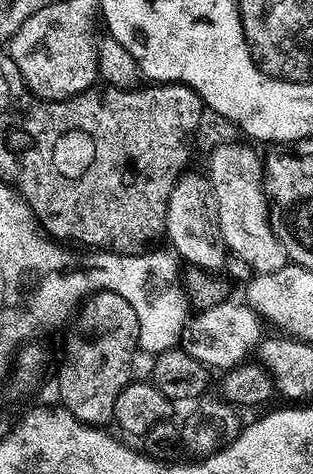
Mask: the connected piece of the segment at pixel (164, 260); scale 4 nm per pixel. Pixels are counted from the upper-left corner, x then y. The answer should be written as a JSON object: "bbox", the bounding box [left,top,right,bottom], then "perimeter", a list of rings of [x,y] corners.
{"bbox":[125,250,187,354],"perimeter":[[[146,250],[137,253],[137,264],[125,268],[125,292],[137,288],[137,304],[131,305],[135,318],[139,318],[140,351],[160,354],[169,349],[176,349],[181,331],[185,329],[187,305],[185,295],[180,287],[179,260],[172,251],[153,252]]]}

